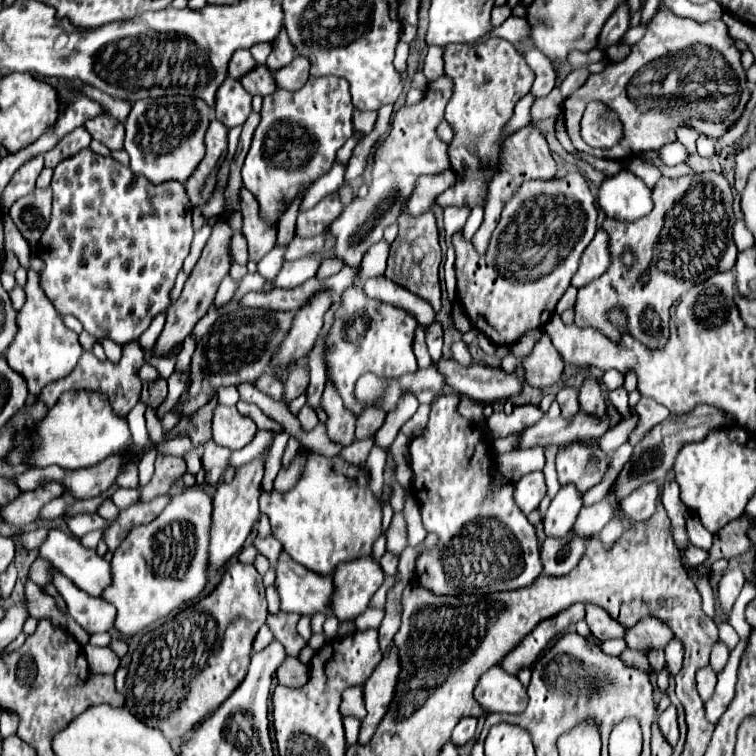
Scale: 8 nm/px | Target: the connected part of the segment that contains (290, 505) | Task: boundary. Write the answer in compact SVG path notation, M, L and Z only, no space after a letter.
M311 454L297 486L289 492L261 490L259 506L269 516L273 536L283 544L283 550L295 562L321 576L331 576L343 562L371 556L373 542L381 536L383 516L379 502L369 490L369 478L339 456L327 464L325 456Z

